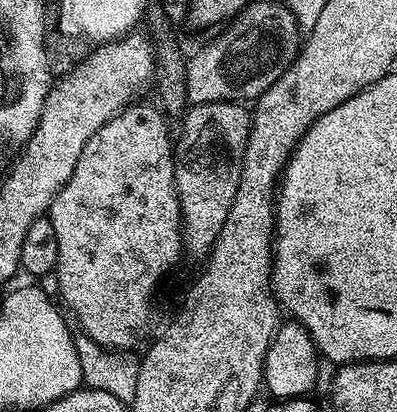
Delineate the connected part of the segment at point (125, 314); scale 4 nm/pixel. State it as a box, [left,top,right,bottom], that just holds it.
[47,105,183,353]

